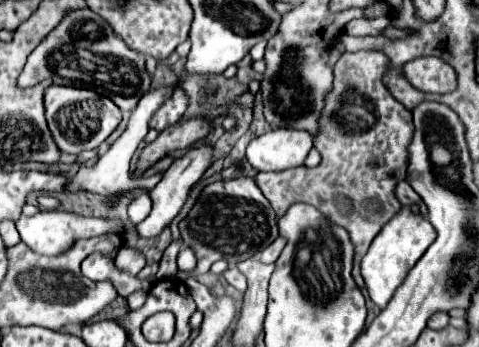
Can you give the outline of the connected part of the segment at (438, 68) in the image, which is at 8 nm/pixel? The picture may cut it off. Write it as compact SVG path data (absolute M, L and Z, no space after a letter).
M434 55L404 63L404 77L424 93L450 93L456 89L456 71Z

